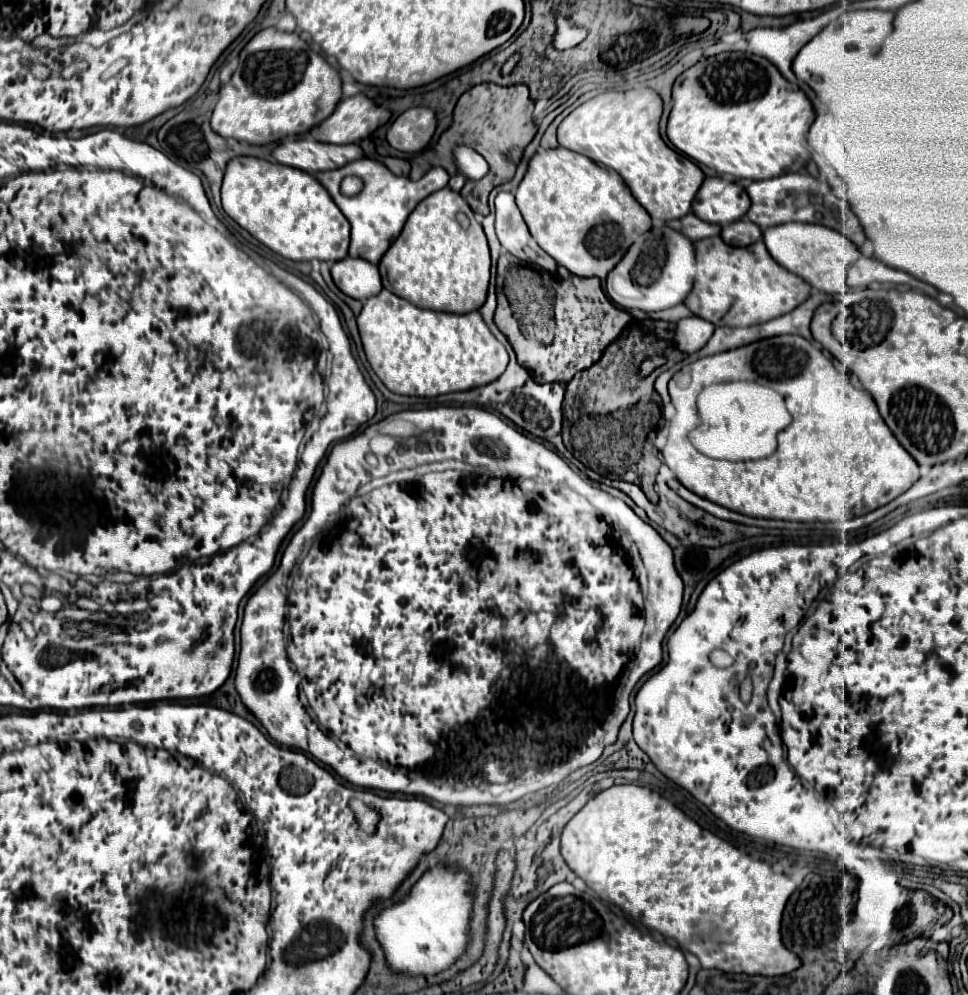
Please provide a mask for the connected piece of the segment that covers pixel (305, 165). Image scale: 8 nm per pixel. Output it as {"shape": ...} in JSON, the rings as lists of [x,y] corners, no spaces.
{"shape":[[[284,140],[280,142],[272,156],[284,164],[298,170],[304,170],[308,174],[322,172],[322,170],[334,170],[340,168],[356,158],[362,158],[362,148],[358,144],[348,146],[336,146],[336,144],[324,144],[316,140]]]}

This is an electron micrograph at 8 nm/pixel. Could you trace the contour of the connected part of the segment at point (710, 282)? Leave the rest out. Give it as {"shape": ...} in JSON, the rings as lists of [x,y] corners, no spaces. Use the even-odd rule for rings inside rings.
{"shape":[[[712,236],[694,240],[694,252],[694,286],[684,304],[692,314],[712,322],[714,326],[754,326],[794,310],[810,296],[812,286],[782,268],[768,254],[762,240],[744,248],[736,248],[724,244],[720,236]]]}

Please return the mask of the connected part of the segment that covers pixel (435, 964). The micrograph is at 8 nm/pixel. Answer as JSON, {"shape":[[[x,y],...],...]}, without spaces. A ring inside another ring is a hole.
{"shape":[[[436,866],[414,884],[408,898],[382,910],[374,920],[376,936],[384,946],[386,962],[392,970],[418,976],[438,974],[466,950],[472,912],[472,896],[468,892],[474,892],[474,884],[468,878],[464,870]]]}

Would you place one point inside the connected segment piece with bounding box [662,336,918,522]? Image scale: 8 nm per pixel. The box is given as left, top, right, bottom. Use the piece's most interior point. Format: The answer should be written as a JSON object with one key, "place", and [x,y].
{"place":[837,460]}

